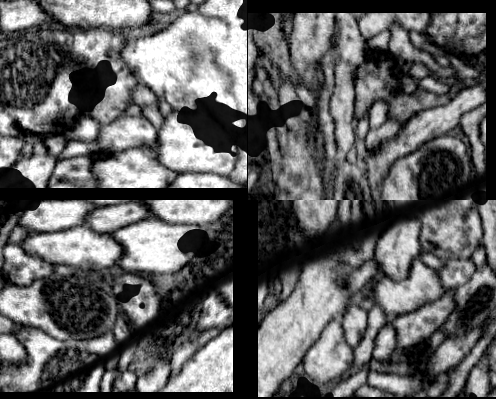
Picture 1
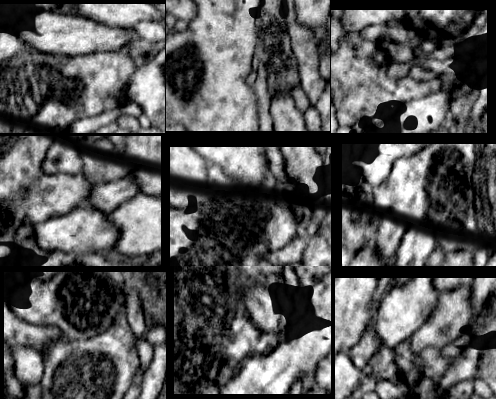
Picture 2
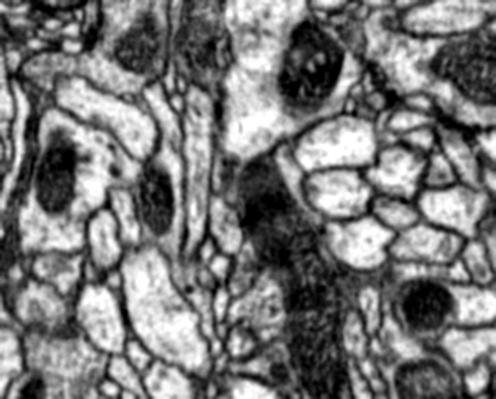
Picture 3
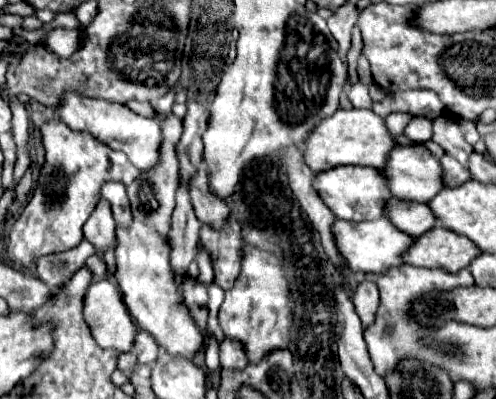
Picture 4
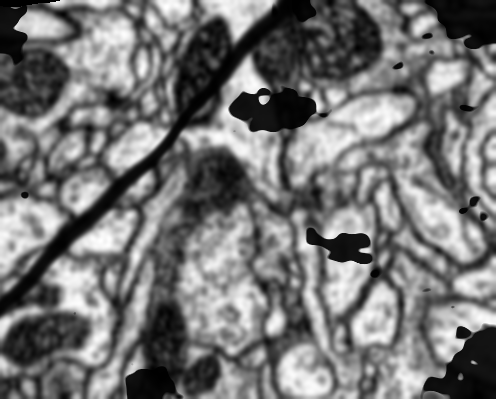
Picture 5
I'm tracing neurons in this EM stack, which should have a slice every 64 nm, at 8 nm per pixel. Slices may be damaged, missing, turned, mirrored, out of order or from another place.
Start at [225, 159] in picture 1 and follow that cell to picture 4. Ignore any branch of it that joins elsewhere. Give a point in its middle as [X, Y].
[357, 138]

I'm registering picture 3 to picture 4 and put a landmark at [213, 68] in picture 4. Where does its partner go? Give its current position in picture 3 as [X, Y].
[204, 64]

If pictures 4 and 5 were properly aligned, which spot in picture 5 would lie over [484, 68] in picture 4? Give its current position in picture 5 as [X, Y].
[24, 81]

